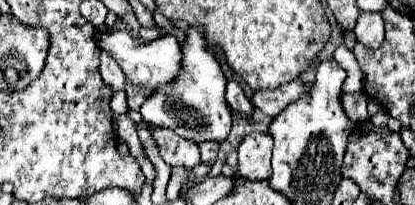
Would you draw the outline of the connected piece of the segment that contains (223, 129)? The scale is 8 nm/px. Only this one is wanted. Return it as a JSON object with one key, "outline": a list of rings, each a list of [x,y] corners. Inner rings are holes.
{"outline":[[[190,26],[190,30],[186,30],[186,44],[182,52],[184,64],[180,78],[172,82],[172,86],[166,84],[154,90],[142,104],[140,114],[148,124],[172,128],[182,138],[198,138],[200,142],[212,140],[220,144],[228,138],[232,126],[232,112],[224,98],[226,76],[222,72],[222,66],[212,54],[206,52],[206,42],[200,28]]]}

